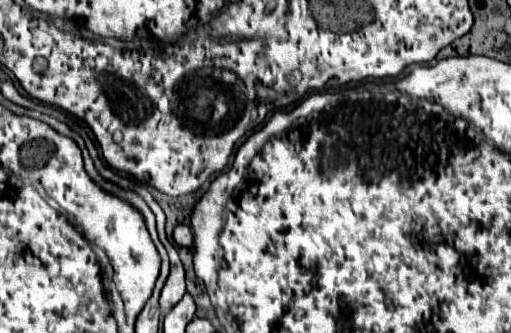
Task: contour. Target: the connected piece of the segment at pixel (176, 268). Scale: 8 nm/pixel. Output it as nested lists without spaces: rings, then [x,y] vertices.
[[[138,187],[138,195],[150,205],[150,209],[154,211],[156,215],[156,223],[158,223],[158,235],[160,235],[160,241],[164,243],[168,255],[170,255],[170,275],[166,279],[166,285],[160,293],[160,307],[164,311],[170,311],[184,295],[186,291],[186,285],[184,285],[184,267],[182,267],[182,261],[178,257],[178,251],[176,247],[170,243],[166,231],[164,231],[164,225],[166,225],[166,217],[164,217],[164,211],[158,207],[158,203],[154,201],[154,197],[150,195],[150,191],[146,187]]]

